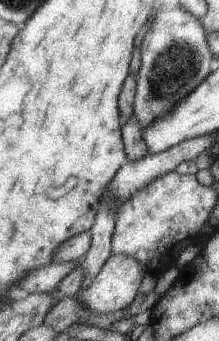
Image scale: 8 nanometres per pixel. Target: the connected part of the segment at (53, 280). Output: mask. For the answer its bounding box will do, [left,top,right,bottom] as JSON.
[17,259,82,294]

